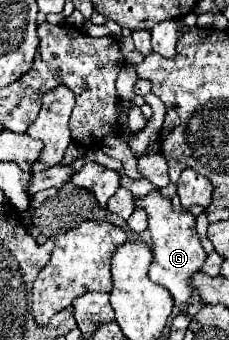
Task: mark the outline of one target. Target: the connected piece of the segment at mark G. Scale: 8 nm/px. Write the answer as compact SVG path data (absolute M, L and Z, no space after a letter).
M151 190L145 198L135 198L135 206L145 208L147 216L149 216L149 232L151 232L151 250L153 250L153 262L149 268L149 278L153 282L159 282L161 286L165 286L173 300L175 306L185 306L191 300L193 294L193 286L191 286L191 278L201 272L203 262L207 258L197 230L195 230L195 218L191 212L175 212L171 208L171 200L163 198L159 194L159 190Z

